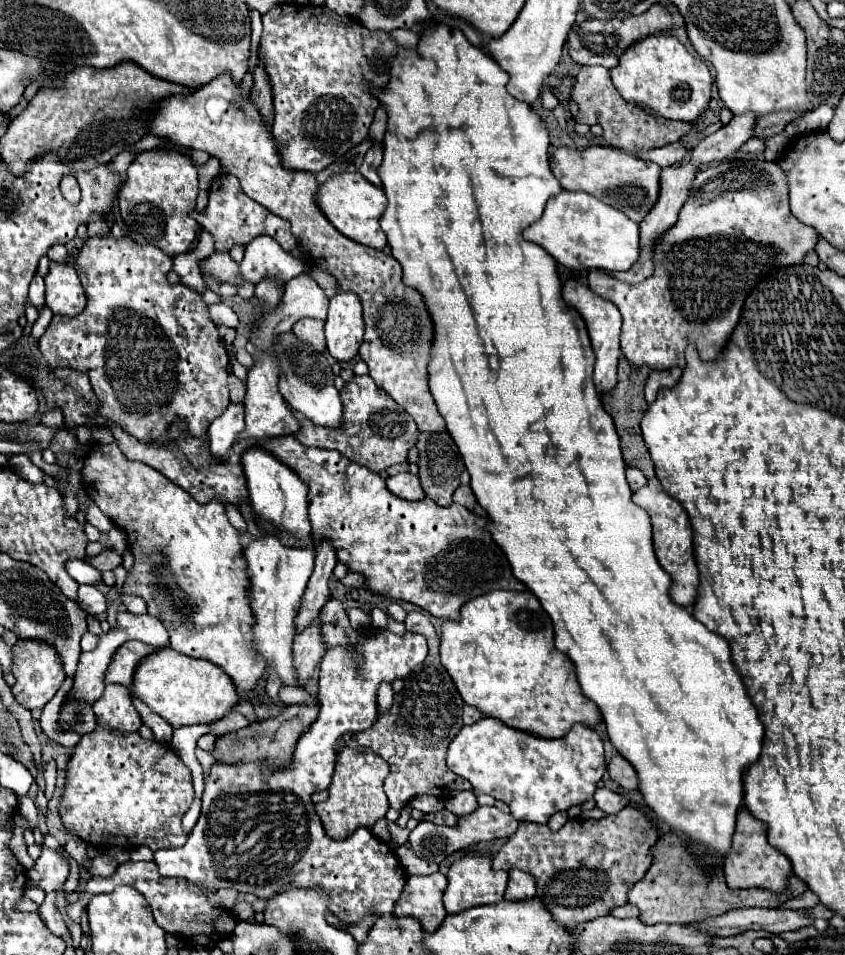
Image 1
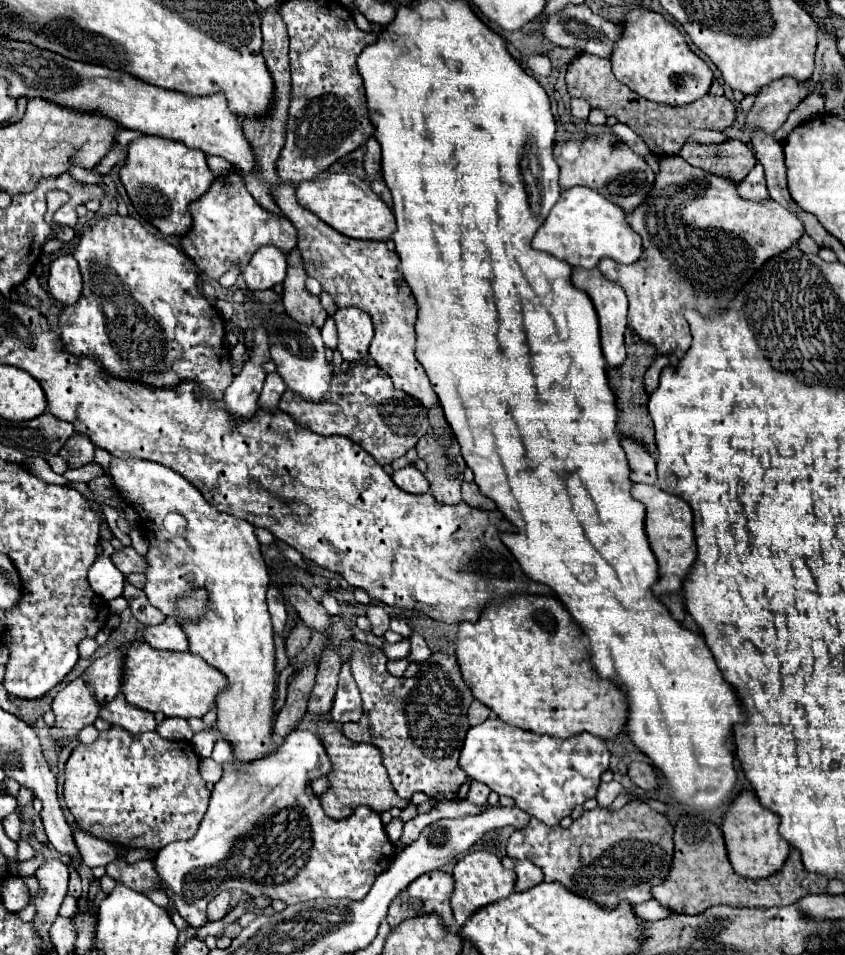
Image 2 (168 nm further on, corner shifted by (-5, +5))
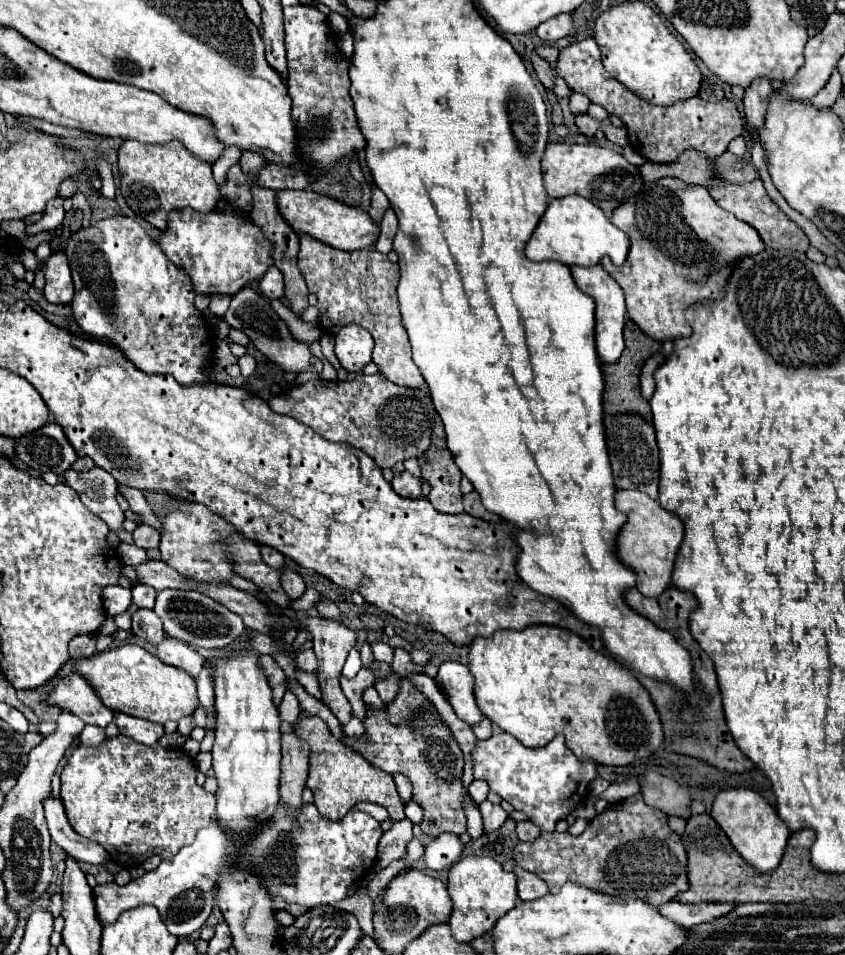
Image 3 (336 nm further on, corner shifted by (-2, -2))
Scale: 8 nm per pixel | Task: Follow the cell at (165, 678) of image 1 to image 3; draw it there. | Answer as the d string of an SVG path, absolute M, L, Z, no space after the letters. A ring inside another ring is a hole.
M121 645L111 651L81 659L75 663L75 671L93 685L99 699L115 713L141 717L155 723L179 721L185 715L193 715L199 699L195 679L171 665L165 665L155 655L147 653L139 645Z

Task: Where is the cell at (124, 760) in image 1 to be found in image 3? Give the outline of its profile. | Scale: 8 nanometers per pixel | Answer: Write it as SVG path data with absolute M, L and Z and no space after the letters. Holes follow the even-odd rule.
M125 735L105 739L97 747L77 745L73 749L61 771L61 801L73 831L99 843L119 867L143 863L151 855L171 859L181 847L195 841L199 829L215 819L215 795L195 783L195 763L183 749L161 747L159 743L145 747Z

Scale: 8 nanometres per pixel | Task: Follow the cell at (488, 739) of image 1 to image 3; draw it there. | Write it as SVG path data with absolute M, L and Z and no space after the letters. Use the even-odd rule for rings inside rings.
M495 733L487 741L479 741L473 753L475 779L489 783L489 789L509 801L517 811L529 815L529 819L541 827L541 831L553 831L557 821L567 817L577 803L587 797L589 783L597 777L593 761L579 761L565 745L563 735L557 735L549 745L529 749L521 745L509 733Z

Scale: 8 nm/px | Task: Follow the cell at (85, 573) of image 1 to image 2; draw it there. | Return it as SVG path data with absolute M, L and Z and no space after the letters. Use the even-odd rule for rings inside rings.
M98 556L88 570L88 582L98 596L110 600L122 594L124 574L112 564L108 556Z

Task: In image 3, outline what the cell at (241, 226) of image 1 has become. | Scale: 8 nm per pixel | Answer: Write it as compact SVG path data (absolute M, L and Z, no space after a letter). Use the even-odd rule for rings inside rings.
M227 201L207 215L187 215L187 209L169 213L167 229L161 231L157 243L169 261L191 277L195 293L201 295L235 295L273 265L271 243Z

